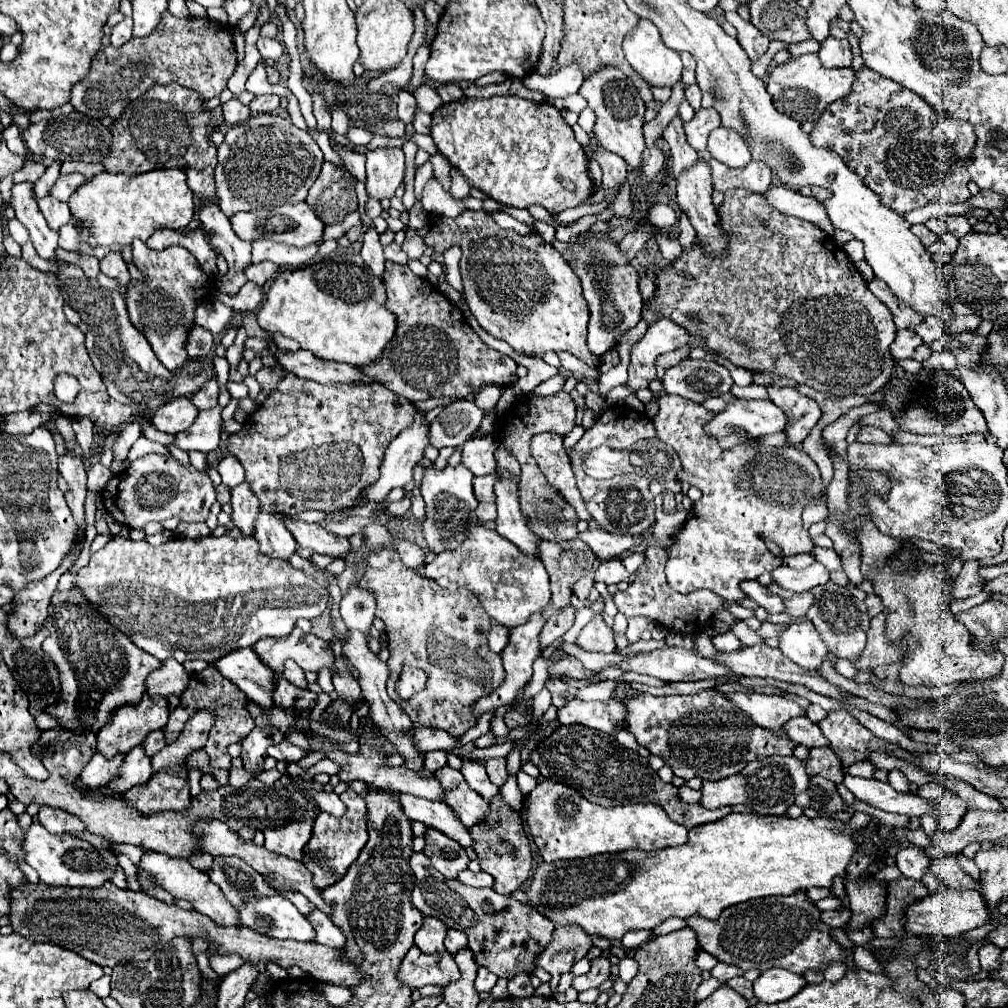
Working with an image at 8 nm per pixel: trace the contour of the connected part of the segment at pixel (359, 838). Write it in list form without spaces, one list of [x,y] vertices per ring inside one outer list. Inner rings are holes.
[[[352,789],[344,791],[340,799],[346,803],[348,811],[342,817],[332,817],[328,813],[318,813],[312,829],[312,839],[306,845],[306,867],[314,873],[314,885],[318,889],[326,889],[326,885],[332,885],[334,881],[340,881],[348,867],[358,859],[360,851],[364,849],[368,841],[368,829],[364,821],[364,801],[356,799]]]

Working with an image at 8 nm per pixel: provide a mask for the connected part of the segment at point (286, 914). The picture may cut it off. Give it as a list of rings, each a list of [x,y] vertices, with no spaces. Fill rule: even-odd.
[[[282,895],[250,899],[246,907],[240,909],[242,923],[258,933],[266,933],[276,939],[296,939],[314,941],[316,931],[310,921]]]

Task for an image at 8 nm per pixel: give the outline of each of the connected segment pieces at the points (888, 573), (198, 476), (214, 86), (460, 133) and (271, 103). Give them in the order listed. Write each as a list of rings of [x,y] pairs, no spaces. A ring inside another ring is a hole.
[[[888,561],[884,569],[872,571],[870,581],[876,585],[876,595],[882,597],[884,607],[890,611],[886,619],[886,631],[892,641],[900,641],[908,633],[908,649],[904,653],[904,665],[900,669],[900,681],[904,685],[926,685],[942,687],[966,679],[988,679],[1000,673],[1004,665],[1002,653],[984,653],[972,647],[968,629],[954,619],[950,613],[950,581],[944,565],[916,565],[912,573],[894,573],[898,561]]]
[[[144,455],[104,485],[102,499],[114,521],[130,529],[142,529],[150,521],[166,521],[170,517],[180,517],[188,523],[206,521],[210,507],[216,501],[216,493],[206,473],[200,473],[194,467],[182,467],[174,457]]]
[[[168,11],[154,33],[148,37],[132,37],[122,47],[102,47],[94,61],[92,71],[72,89],[70,103],[78,113],[102,119],[104,115],[120,117],[126,103],[146,93],[152,83],[180,83],[200,93],[204,101],[218,97],[237,66],[236,49],[228,27],[210,19],[178,19]]]
[[[490,97],[490,99],[458,99],[454,103],[446,103],[438,107],[432,115],[432,131],[434,143],[440,153],[450,161],[450,165],[458,167],[468,183],[494,201],[510,207],[528,207],[532,203],[546,207],[550,213],[562,213],[564,209],[582,205],[590,201],[594,193],[594,181],[588,175],[588,157],[582,145],[576,141],[574,131],[562,119],[560,111],[550,103],[534,103],[520,97]],[[562,171],[570,171],[572,181],[582,181],[582,189],[568,193],[564,191],[554,175],[562,175]]]
[[[262,95],[262,97],[256,97],[250,103],[252,115],[258,115],[258,113],[274,113],[278,107],[280,107],[280,97],[276,97],[276,95]]]

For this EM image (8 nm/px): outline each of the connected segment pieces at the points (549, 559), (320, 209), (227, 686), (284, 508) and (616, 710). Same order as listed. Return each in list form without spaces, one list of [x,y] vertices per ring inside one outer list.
[[[542,539],[538,545],[538,551],[550,575],[552,603],[558,611],[564,611],[566,607],[570,607],[574,583],[590,571],[594,563],[594,553],[580,539],[570,539],[570,541]]]
[[[326,161],[322,165],[316,183],[308,191],[306,203],[324,225],[342,223],[348,213],[358,209],[358,201],[354,193],[354,177],[352,177],[352,187],[348,185],[346,189],[340,189],[340,183],[346,185],[344,171],[340,171],[336,165]]]
[[[208,665],[204,671],[192,675],[186,693],[182,693],[182,697],[180,697],[180,705],[170,713],[170,719],[168,719],[168,723],[164,727],[166,743],[172,743],[174,739],[178,739],[184,725],[190,721],[190,717],[196,711],[206,709],[206,711],[210,711],[214,715],[214,725],[210,729],[208,743],[206,743],[208,765],[212,769],[226,769],[228,771],[232,767],[232,757],[228,755],[228,745],[242,741],[254,729],[254,721],[250,719],[246,703],[248,703],[246,693],[242,693],[232,681],[228,681],[214,665]]]
[[[288,373],[278,389],[248,415],[244,427],[228,437],[228,445],[206,453],[208,465],[228,455],[236,457],[244,471],[246,483],[260,499],[260,509],[280,515],[298,515],[308,509],[338,511],[356,505],[364,489],[378,481],[384,451],[390,441],[410,425],[416,409],[406,397],[400,397],[384,385],[318,385]]]
[[[568,701],[562,709],[558,709],[558,721],[562,725],[582,723],[586,727],[614,733],[616,729],[628,729],[626,727],[626,707],[620,701]]]

